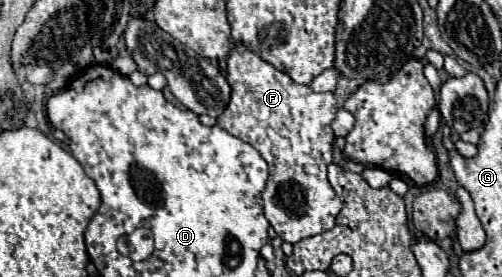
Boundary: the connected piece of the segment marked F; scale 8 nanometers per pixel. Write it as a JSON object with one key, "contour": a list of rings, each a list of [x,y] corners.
{"contour":[[[241,44],[235,46],[227,58],[227,82],[233,92],[225,112],[217,116],[217,124],[229,134],[249,142],[269,164],[269,178],[263,190],[263,210],[269,224],[289,244],[331,230],[343,208],[339,196],[335,194],[335,190],[327,180],[327,166],[333,160],[333,140],[335,140],[331,122],[335,120],[337,114],[333,92],[317,94],[309,86],[295,84],[285,72],[261,60],[255,52],[247,50]]]}

